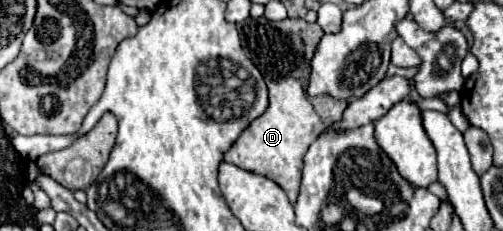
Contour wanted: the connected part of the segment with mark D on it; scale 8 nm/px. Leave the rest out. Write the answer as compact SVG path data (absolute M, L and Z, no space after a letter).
M249 18L249 20L241 22L239 34L241 34L241 46L243 46L247 58L253 64L257 64L261 74L265 76L265 84L269 88L269 108L263 116L259 116L255 122L251 122L251 126L241 134L241 138L235 142L235 146L231 146L231 150L225 154L225 162L271 178L275 184L279 184L287 192L289 200L295 202L302 179L303 156L307 154L311 142L315 142L315 138L319 138L329 127L323 124L323 120L319 118L319 114L315 112L315 108L311 104L311 98L315 97L307 96L311 56L315 54L315 50L319 46L323 30L319 24L309 24L307 20L301 20L301 18L295 18L295 20L285 18L281 22L271 22L265 18L257 18L257 20Z

